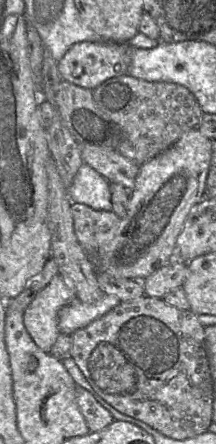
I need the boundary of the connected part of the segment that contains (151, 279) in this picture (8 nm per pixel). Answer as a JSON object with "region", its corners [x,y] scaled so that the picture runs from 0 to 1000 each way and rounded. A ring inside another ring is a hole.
{"region":[[[801,586],[657,631],[671,662],[694,669],[755,671],[787,655],[843,649],[870,619],[866,595]]]}

